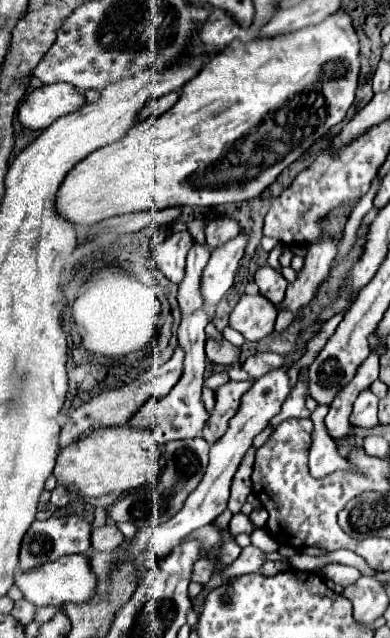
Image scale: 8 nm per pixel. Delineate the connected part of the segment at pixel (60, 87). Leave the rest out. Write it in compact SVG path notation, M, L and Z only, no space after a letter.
M58 82L32 90L18 108L18 120L24 128L44 130L64 114L76 112L86 104L84 94L72 84Z

